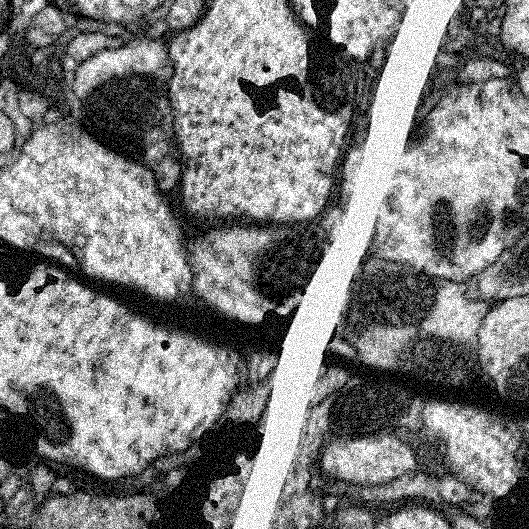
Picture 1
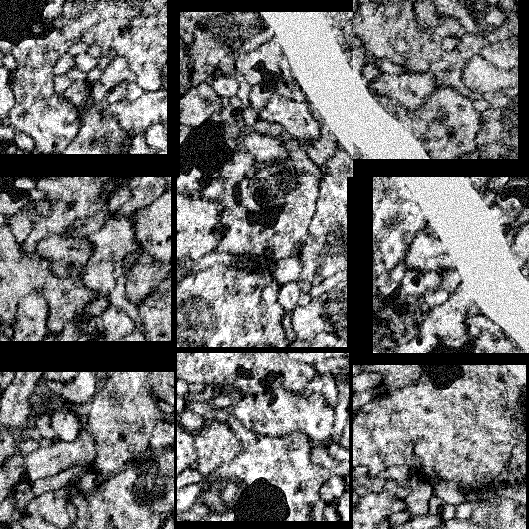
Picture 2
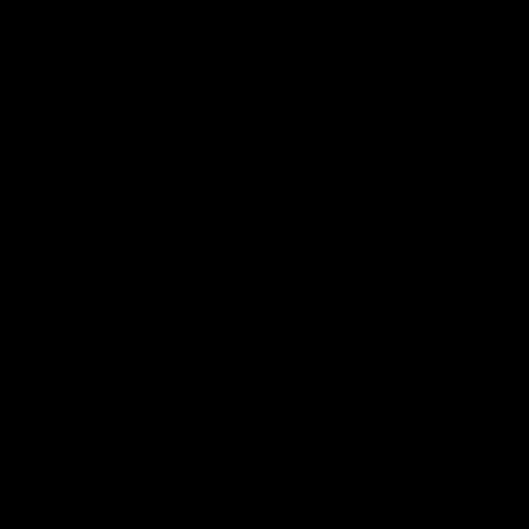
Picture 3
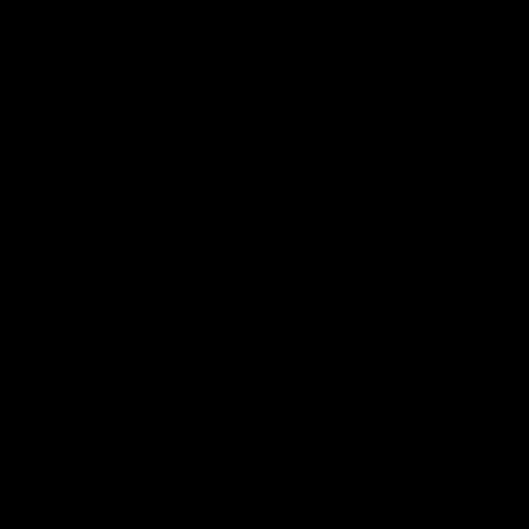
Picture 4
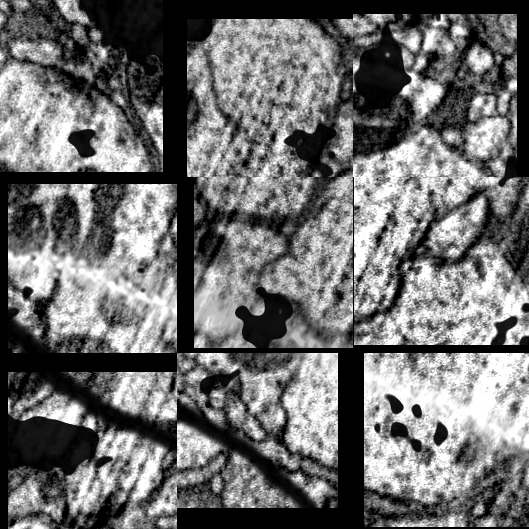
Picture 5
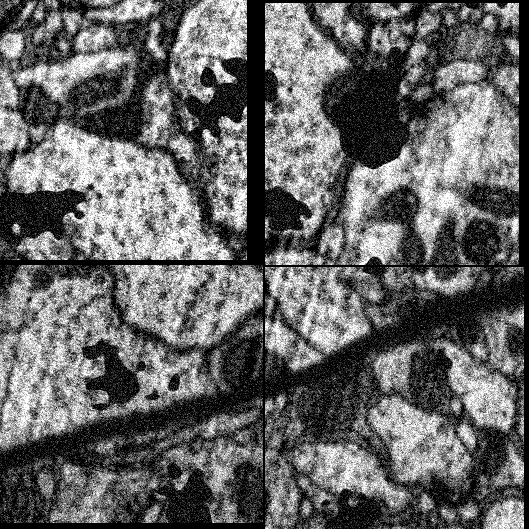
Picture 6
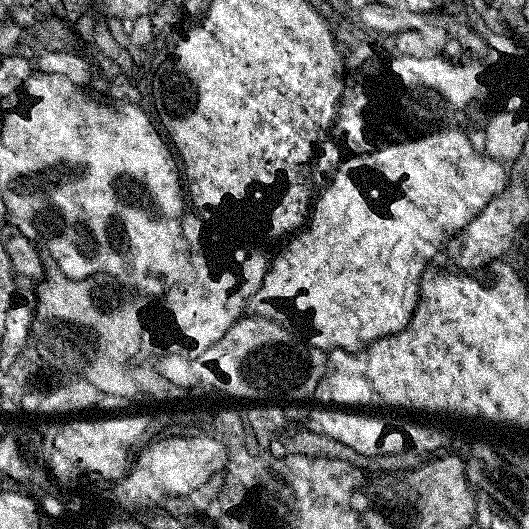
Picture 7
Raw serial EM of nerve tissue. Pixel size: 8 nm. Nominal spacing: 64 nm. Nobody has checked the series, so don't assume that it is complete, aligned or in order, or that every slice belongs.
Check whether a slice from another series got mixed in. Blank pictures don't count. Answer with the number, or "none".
2

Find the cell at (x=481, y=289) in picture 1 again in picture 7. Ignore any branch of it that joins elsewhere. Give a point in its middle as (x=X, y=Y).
(x=24, y=256)

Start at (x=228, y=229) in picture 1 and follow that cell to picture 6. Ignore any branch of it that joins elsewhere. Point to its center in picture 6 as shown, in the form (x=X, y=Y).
(x=324, y=311)

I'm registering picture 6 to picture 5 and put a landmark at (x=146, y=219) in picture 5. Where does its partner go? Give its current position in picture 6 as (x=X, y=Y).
(x=372, y=231)

